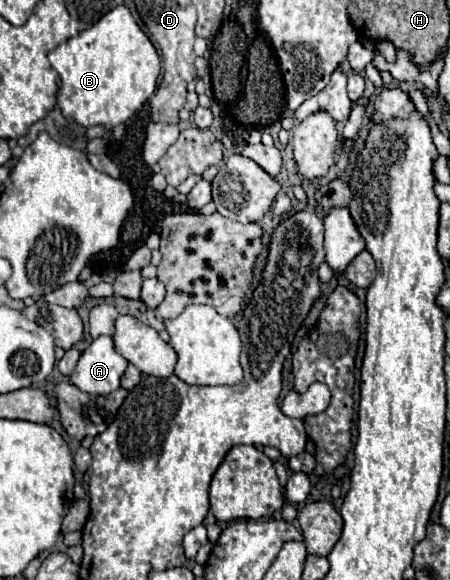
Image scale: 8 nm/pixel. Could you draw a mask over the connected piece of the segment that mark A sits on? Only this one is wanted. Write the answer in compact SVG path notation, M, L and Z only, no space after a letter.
M100 335L88 345L86 351L82 351L70 381L86 393L108 395L120 387L120 377L126 367L128 361L114 351L112 337Z

